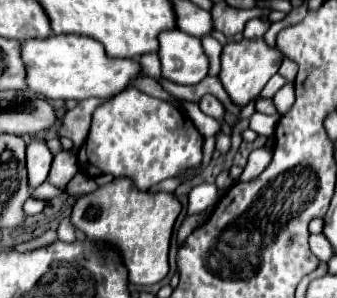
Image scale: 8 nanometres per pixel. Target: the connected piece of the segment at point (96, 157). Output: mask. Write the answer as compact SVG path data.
M135 87L119 93L115 99L105 101L99 105L91 119L91 129L85 143L77 151L77 165L87 177L95 179L99 175L113 175L113 177L127 177L135 183L139 191L147 191L155 183L173 177L181 167L199 165L203 159L203 135L195 129L193 121L179 113L171 103L155 99Z

